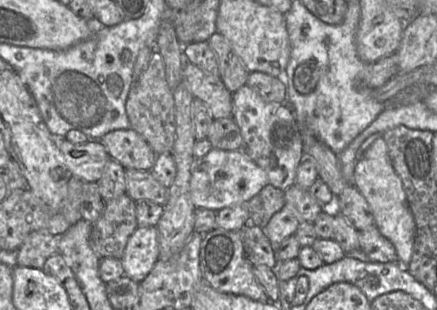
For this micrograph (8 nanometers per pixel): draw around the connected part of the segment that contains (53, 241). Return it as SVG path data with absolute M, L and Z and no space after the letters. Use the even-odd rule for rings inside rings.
M47 231L31 232L16 251L17 266L42 269L50 256L59 253L59 236Z

